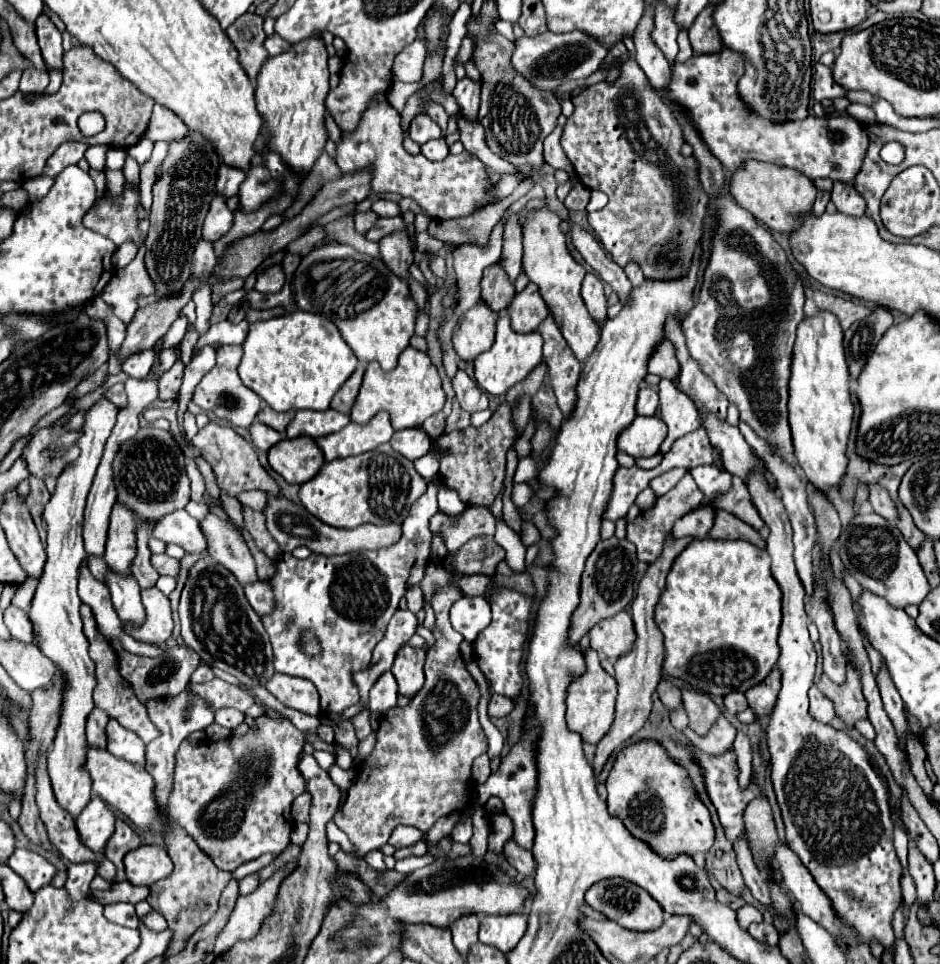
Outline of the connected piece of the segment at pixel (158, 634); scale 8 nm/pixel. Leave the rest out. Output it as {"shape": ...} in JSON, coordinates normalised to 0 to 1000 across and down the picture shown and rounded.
{"shape":[[[167,610],[152,612],[150,618],[152,618],[152,629],[154,629],[154,645],[152,645],[152,649],[146,649],[146,651],[139,647],[131,647],[131,656],[141,660],[144,664],[156,666],[156,668],[178,666],[184,658],[180,620]]]}

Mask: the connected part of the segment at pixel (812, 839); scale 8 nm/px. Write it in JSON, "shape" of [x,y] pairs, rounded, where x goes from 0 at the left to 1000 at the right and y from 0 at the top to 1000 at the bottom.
{"shape":[[[803,490],[797,492],[793,498],[799,519],[803,527],[807,529],[812,541],[818,546],[820,554],[816,558],[816,573],[820,577],[820,593],[827,606],[833,614],[833,645],[829,656],[829,685],[827,695],[831,697],[831,718],[824,730],[822,741],[816,749],[816,774],[820,778],[820,809],[824,815],[827,832],[831,836],[835,863],[839,871],[839,880],[852,890],[852,894],[859,898],[859,902],[865,907],[867,915],[876,921],[878,927],[882,927],[890,948],[910,965],[920,977],[927,977],[933,973],[941,983],[950,981],[950,965],[948,965],[948,948],[952,946],[952,940],[956,940],[959,932],[959,896],[954,892],[952,880],[950,880],[950,853],[948,853],[948,840],[946,840],[946,817],[939,811],[939,807],[931,801],[927,795],[920,778],[901,761],[895,757],[888,757],[882,751],[876,751],[867,747],[861,741],[861,724],[859,718],[865,712],[867,703],[867,687],[869,678],[865,672],[865,666],[861,664],[859,656],[859,637],[856,637],[856,614],[854,606],[850,604],[846,585],[844,585],[844,550],[835,531],[835,525],[831,521],[831,515],[827,510],[827,504],[814,496],[814,492]]]}

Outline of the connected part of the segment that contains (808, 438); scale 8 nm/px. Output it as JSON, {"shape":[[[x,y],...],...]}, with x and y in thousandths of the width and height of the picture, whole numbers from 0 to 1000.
{"shape":[[[871,324],[869,328],[856,330],[848,340],[848,353],[841,378],[839,396],[839,442],[844,452],[844,465],[848,473],[848,483],[854,488],[859,498],[880,512],[884,506],[893,506],[901,490],[901,459],[907,440],[907,415],[903,407],[903,384],[897,367],[897,342],[884,324]]]}

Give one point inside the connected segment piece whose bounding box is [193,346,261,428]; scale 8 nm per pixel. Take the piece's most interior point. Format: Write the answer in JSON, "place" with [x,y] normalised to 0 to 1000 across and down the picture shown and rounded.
{"place":[235,407]}

